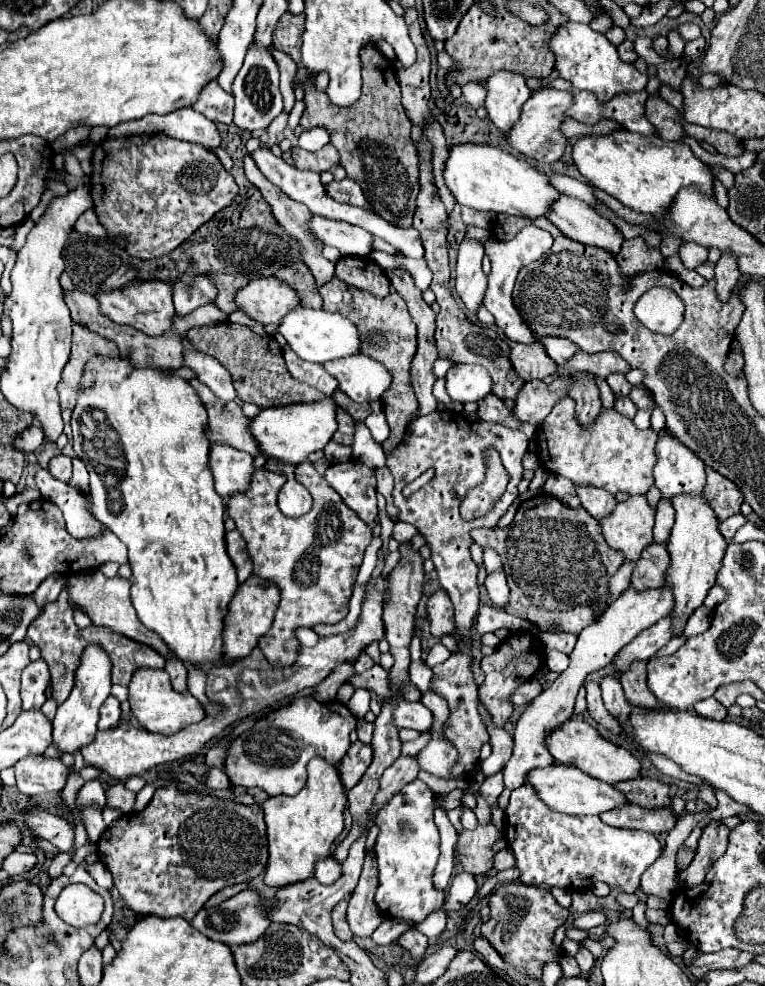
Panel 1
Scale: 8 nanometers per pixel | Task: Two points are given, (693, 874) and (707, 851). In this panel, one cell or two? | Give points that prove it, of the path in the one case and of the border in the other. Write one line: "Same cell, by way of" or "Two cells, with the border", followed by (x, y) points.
Same cell, by way of (702, 863)

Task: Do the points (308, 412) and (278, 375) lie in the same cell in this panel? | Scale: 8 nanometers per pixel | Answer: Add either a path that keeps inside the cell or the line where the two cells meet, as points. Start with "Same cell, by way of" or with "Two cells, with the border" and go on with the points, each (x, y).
Two cells, with the border (260, 410), (270, 409), (271, 407), (294, 405), (297, 403), (314, 403), (315, 401), (326, 398), (326, 396)

